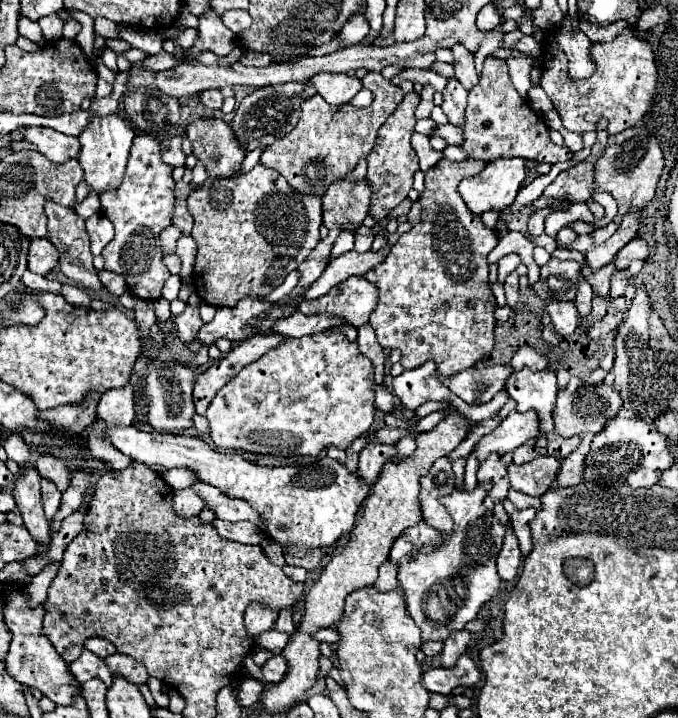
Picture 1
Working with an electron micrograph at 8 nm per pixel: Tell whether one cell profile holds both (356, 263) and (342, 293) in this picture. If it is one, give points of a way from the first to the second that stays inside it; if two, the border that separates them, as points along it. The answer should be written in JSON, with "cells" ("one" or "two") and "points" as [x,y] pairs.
{"cells":"two","points":[[304,299],[308,301],[316,300],[328,294],[329,290],[333,289],[333,286],[344,282],[347,278],[363,276]]}

